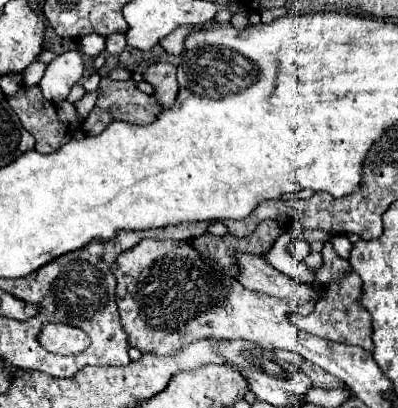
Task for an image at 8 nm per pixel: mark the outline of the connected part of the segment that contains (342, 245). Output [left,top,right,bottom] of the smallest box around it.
[331,234,353,258]

